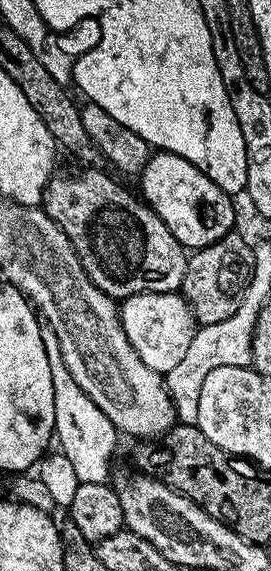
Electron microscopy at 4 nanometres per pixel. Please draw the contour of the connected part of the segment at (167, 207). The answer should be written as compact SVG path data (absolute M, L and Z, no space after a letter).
M158 150L150 154L147 165L141 170L139 182L144 202L148 203L151 210L164 221L167 229L171 229L171 233L181 242L182 247L186 249L206 247L234 230L233 222L237 219L237 211L233 208L234 200L226 191L219 189L219 185L211 181L211 177L207 177L199 168L191 165L191 161L170 151Z

